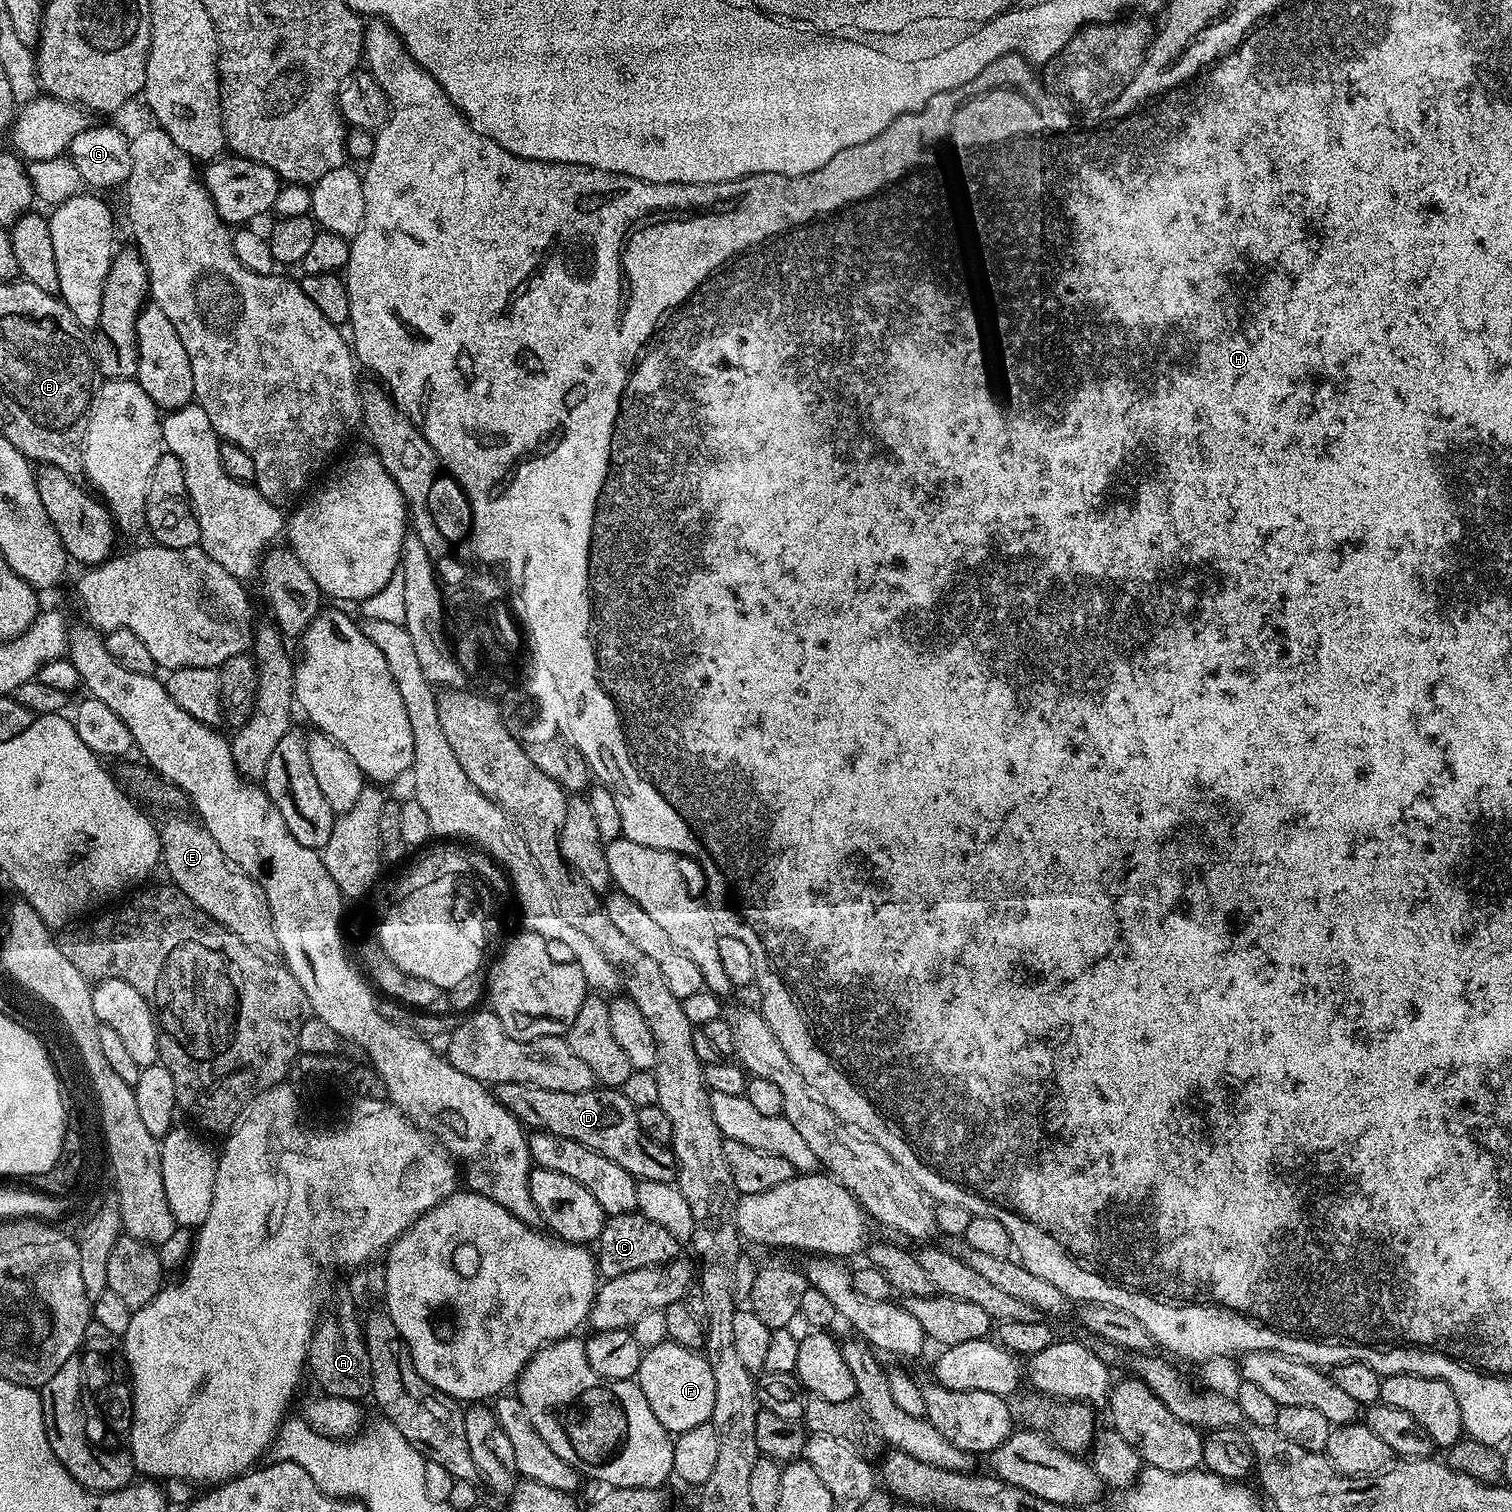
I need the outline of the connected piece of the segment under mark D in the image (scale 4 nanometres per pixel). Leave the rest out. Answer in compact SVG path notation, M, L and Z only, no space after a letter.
M506 1082L495 1085L494 1095L496 1101L516 1116L521 1125L570 1138L610 1158L610 1162L618 1162L618 1166L622 1166L622 1170L636 1177L637 1181L653 1180L671 1184L677 1179L676 1155L669 1145L654 1142L646 1138L646 1134L642 1134L636 1117L637 1108L624 1097L623 1091L593 1086L585 1092L563 1092L518 1082Z

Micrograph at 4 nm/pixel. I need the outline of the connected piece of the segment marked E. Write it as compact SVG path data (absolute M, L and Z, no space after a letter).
M168 816L164 821L159 821L160 855L162 868L168 871L167 879L179 892L186 894L194 906L238 934L246 943L260 950L275 949L276 931L266 894L241 868L228 861L226 854L222 854L222 846L214 842L203 824L192 820Z

